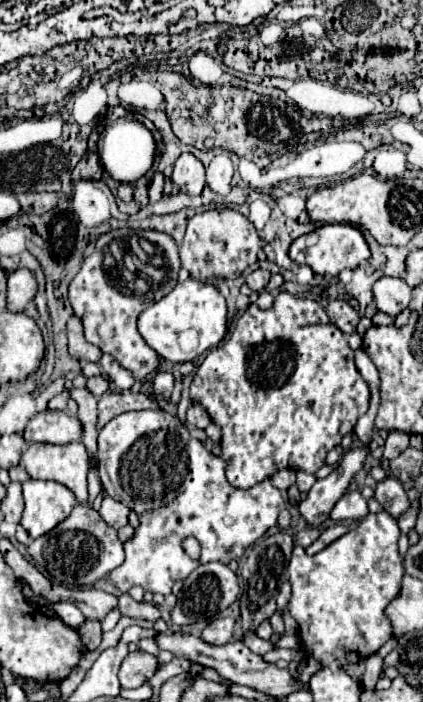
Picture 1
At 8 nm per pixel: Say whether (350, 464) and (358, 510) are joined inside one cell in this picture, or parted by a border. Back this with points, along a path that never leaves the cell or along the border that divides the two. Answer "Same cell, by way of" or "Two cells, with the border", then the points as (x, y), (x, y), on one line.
Two cells, with the border (330, 520), (330, 513), (331, 510), (333, 510), (333, 508), (335, 507), (335, 504), (346, 494), (346, 491), (351, 490), (352, 488)

